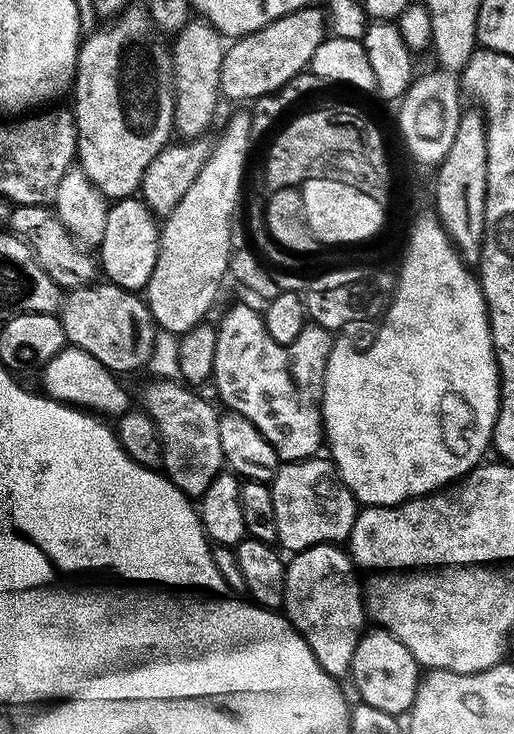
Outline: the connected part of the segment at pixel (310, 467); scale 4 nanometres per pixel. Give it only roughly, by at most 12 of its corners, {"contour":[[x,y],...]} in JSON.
{"contour":[[331,459],[281,463],[276,539],[292,554],[347,541],[356,497]]}

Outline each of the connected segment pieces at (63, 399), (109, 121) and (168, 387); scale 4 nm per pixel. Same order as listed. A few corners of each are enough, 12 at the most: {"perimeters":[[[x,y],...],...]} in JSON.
{"perimeters":[[[65,346],[43,365],[51,399],[101,417],[129,407],[117,373]],[[129,6],[80,45],[77,161],[113,199],[162,141],[174,61]],[[158,381],[142,408],[185,496],[221,467],[221,413]]]}

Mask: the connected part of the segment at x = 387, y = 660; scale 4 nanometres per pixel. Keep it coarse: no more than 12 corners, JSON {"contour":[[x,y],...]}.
{"contour":[[381,628],[363,633],[349,668],[359,699],[407,713],[420,665]]}

